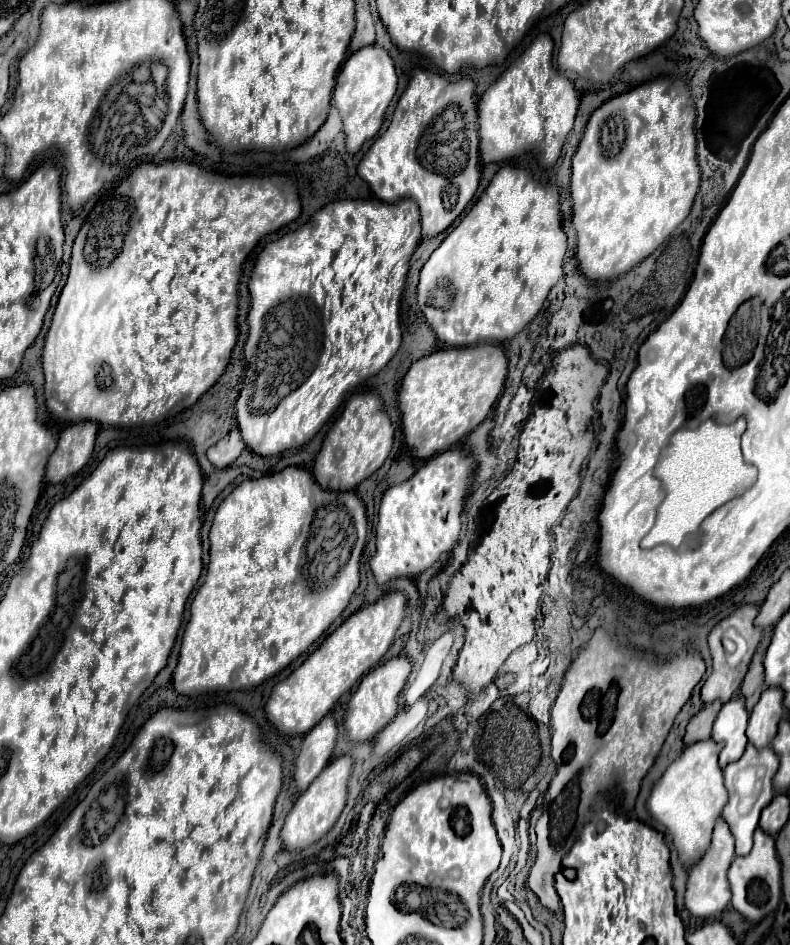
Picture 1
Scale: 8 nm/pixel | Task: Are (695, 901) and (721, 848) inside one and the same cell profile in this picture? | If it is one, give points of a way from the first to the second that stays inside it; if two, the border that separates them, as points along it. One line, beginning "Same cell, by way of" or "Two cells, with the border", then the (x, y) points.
Same cell, by way of (704, 874)

